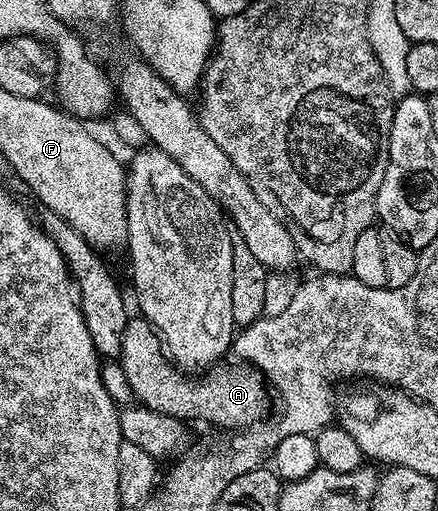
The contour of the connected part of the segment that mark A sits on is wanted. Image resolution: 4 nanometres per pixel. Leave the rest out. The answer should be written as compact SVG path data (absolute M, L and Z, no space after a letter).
M139 314L132 315L127 321L117 360L123 365L125 378L129 378L129 386L142 407L164 412L184 422L199 419L219 428L242 430L268 419L270 412L267 411L273 408L263 373L246 362L231 365L220 362L206 369L198 378L184 374L171 363L158 332Z

